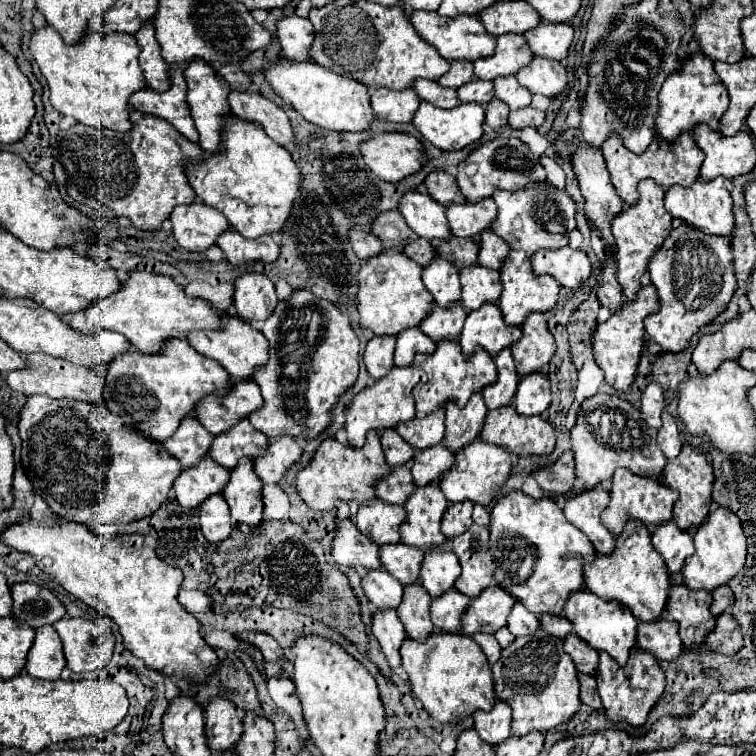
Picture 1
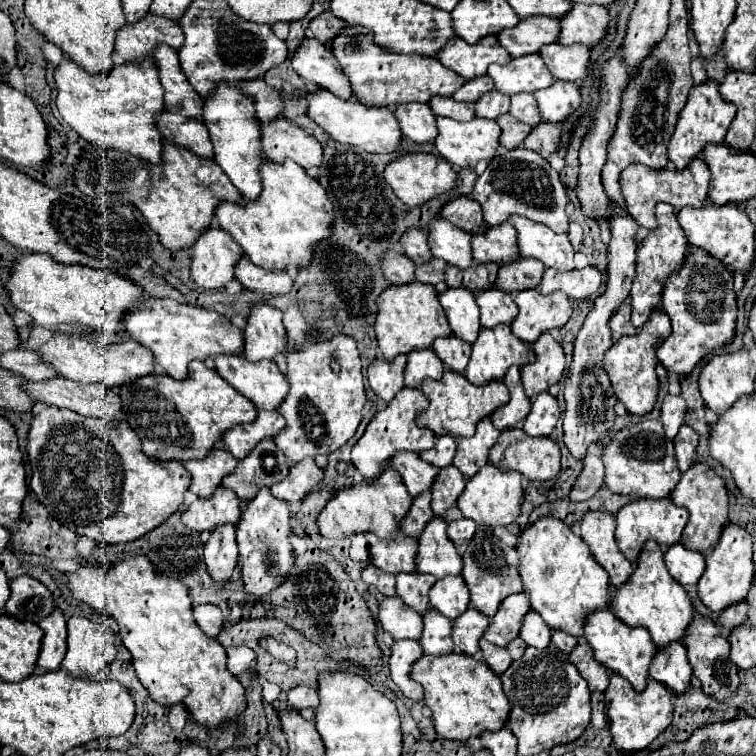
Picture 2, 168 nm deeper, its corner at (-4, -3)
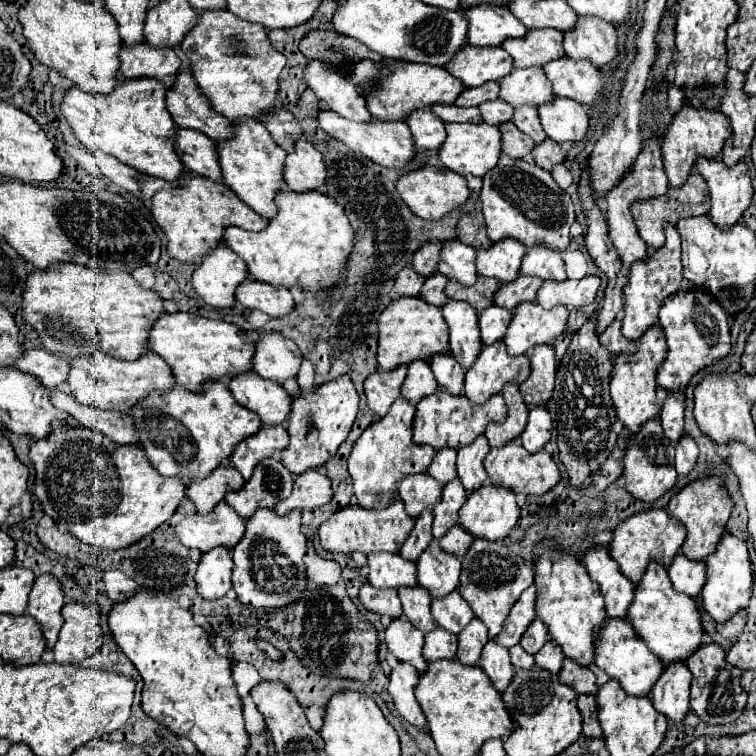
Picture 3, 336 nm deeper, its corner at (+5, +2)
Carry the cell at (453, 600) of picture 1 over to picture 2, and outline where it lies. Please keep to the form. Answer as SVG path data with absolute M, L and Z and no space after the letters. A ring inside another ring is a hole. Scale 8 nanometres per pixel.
M470 607L466 613L462 613L452 623L454 623L452 639L454 639L456 651L470 655L470 657L476 655L480 651L480 639L484 635L486 627L490 625L490 619Z

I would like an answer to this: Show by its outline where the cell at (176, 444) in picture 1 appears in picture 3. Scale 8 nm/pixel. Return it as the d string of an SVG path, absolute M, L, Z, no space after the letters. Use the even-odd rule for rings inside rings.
M217 466L209 478L191 480L187 496L195 502L199 514L211 512L211 508L223 500L227 490L239 490L243 486L241 474L233 466Z

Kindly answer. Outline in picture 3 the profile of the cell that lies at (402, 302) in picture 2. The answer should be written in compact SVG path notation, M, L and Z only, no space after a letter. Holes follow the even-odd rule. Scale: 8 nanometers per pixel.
M401 296L393 300L377 320L379 328L379 352L377 362L383 370L393 370L399 364L409 364L417 358L429 360L437 352L449 350L449 332L447 322L441 316L441 310L423 298Z

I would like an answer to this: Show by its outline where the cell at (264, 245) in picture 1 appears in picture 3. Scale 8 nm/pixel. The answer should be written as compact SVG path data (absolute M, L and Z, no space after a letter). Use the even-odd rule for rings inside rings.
M247 278L237 288L237 302L245 308L257 308L269 316L285 316L293 310L295 300L285 286L267 286L265 282Z

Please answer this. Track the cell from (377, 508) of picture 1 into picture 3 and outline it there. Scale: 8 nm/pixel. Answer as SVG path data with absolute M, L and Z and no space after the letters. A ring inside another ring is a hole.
M369 554L369 576L367 580L375 588L401 588L417 584L415 564L401 558L401 554Z

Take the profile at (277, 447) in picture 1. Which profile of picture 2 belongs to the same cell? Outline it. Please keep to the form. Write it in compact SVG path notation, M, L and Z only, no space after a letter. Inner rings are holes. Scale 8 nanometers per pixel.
M304 459L300 465L290 469L290 475L272 487L272 495L284 501L302 501L312 491L320 489L324 471L314 463L314 459Z

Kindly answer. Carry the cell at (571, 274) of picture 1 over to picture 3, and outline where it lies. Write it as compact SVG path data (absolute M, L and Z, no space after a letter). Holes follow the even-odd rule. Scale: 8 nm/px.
M583 276L579 280L567 278L567 282L543 282L541 290L537 290L537 304L543 308L553 308L557 304L581 308L595 300L601 280L597 276Z

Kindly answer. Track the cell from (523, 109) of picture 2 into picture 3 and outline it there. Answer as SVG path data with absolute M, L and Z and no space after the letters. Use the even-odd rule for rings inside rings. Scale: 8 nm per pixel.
M519 106L519 108L515 108L513 124L521 132L531 136L535 142L541 142L541 140L547 138L547 134L543 132L543 128L539 124L539 116L537 116L537 108L535 106Z

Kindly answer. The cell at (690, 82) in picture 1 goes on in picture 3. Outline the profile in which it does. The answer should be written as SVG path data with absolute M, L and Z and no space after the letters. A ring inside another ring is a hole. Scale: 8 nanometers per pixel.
M683 104L683 108L673 116L663 138L663 164L669 178L669 186L681 186L693 170L693 164L699 156L717 158L721 154L725 138L729 138L729 118L721 110L697 110L695 106Z

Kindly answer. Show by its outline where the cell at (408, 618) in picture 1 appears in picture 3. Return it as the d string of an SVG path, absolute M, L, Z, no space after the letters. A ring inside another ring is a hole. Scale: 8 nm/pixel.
M437 626L429 634L425 634L423 656L425 660L439 660L439 658L453 658L457 652L457 636L449 634L445 628Z

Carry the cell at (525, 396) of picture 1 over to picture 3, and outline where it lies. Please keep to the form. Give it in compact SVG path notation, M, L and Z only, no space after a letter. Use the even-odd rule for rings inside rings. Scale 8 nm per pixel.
M533 406L529 410L527 426L521 434L521 444L529 452L539 452L545 446L545 442L551 438L551 430L553 430L553 420L549 410L545 406Z

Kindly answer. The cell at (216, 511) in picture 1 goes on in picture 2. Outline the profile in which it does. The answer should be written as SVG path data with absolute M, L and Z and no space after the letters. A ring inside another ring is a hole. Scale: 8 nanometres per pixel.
M218 527L210 533L208 543L204 545L204 563L208 575L216 583L228 583L238 565L238 545L234 527Z

